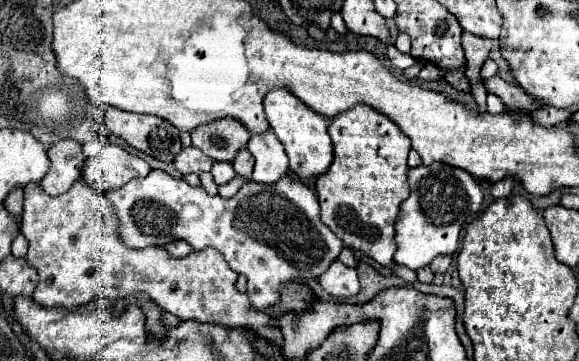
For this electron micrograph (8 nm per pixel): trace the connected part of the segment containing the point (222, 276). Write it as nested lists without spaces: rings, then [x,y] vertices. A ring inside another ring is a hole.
[[[79,180],[69,188],[69,192],[51,198],[43,192],[39,184],[25,186],[25,212],[23,212],[23,224],[21,232],[29,240],[29,252],[27,260],[31,266],[39,272],[39,284],[33,292],[35,302],[41,306],[55,306],[55,308],[73,308],[83,306],[91,302],[93,298],[129,298],[131,294],[145,292],[149,294],[163,310],[171,312],[179,320],[197,320],[197,322],[211,322],[211,324],[223,324],[227,328],[251,328],[257,330],[257,334],[263,334],[267,340],[281,344],[281,332],[279,328],[271,326],[271,318],[267,314],[261,314],[257,310],[249,310],[249,296],[247,292],[239,292],[235,288],[237,274],[227,266],[225,258],[217,254],[217,250],[201,250],[191,252],[185,258],[173,258],[165,248],[159,246],[147,246],[143,250],[129,248],[121,242],[117,216],[113,214],[113,206],[109,206],[109,200],[105,198],[105,192],[99,192]]]

